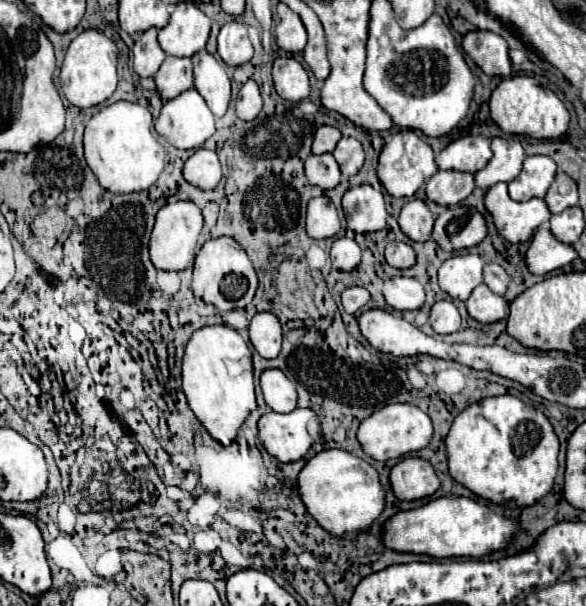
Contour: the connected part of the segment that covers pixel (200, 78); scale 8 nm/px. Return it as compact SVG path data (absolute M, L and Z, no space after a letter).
M206 50L194 54L192 62L194 62L194 88L206 100L214 116L224 116L230 104L230 78L226 70Z

